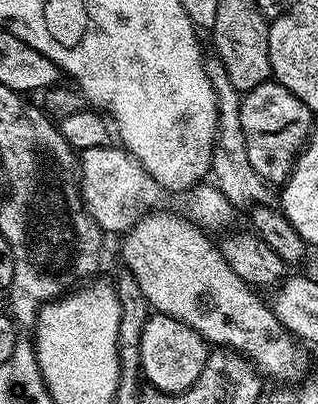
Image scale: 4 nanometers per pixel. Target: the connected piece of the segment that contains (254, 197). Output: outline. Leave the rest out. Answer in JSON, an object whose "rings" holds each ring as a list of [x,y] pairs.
{"rings":[[[206,59],[205,73],[217,99],[217,141],[213,143],[213,157],[209,167],[212,183],[229,199],[234,209],[272,205],[275,200],[274,189],[266,180],[259,178],[259,174],[255,174],[255,166],[247,162],[247,142],[243,142],[243,122],[239,122],[242,93],[231,86],[231,78],[227,78],[227,70],[223,70],[220,60]]]}

